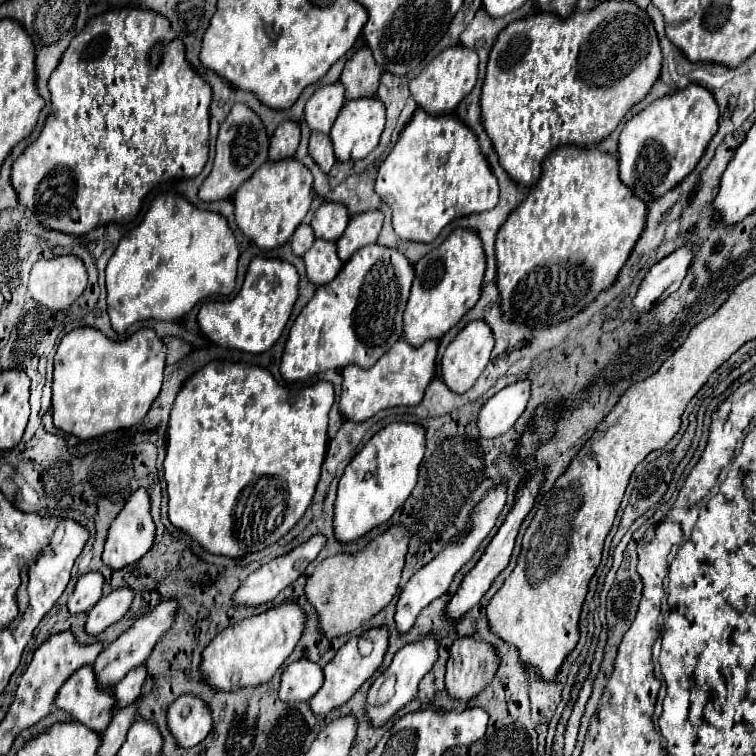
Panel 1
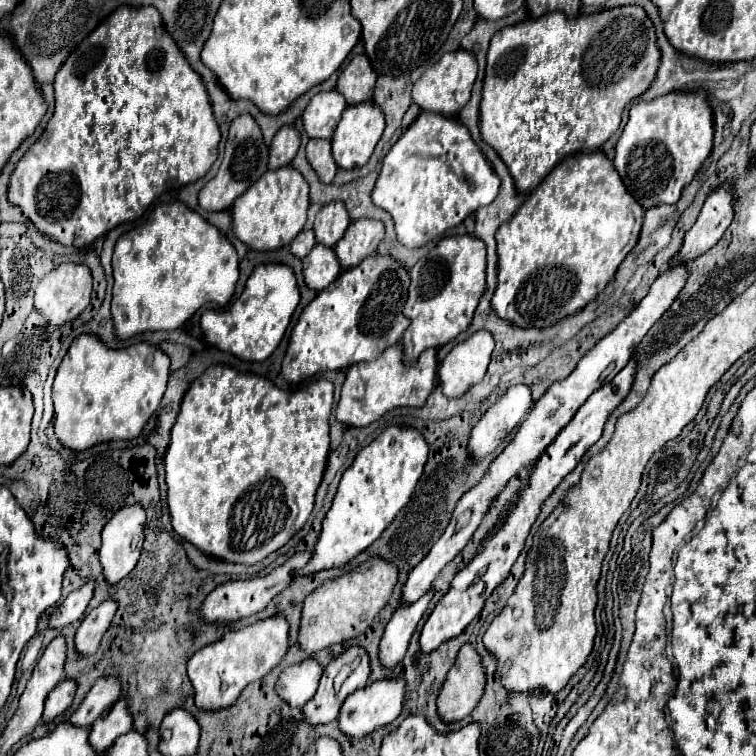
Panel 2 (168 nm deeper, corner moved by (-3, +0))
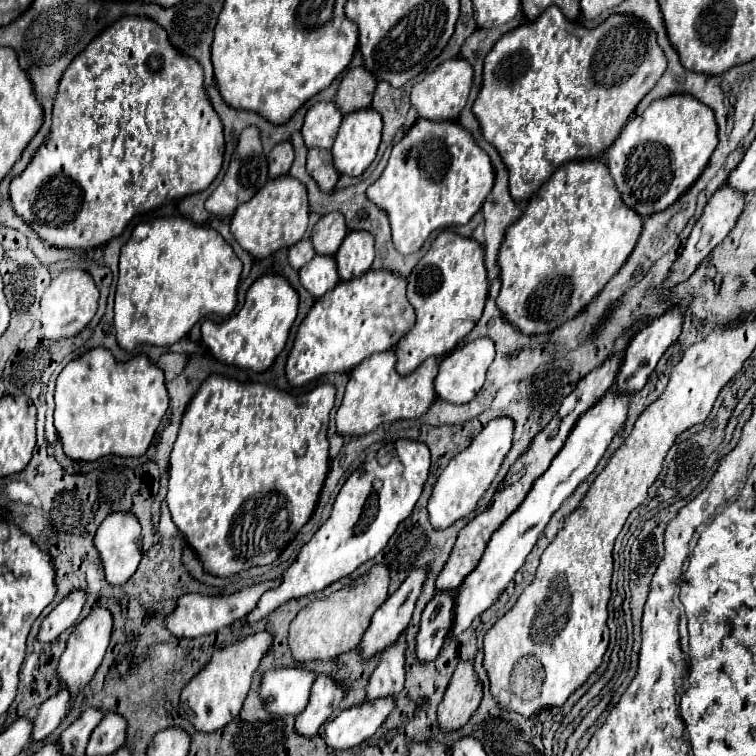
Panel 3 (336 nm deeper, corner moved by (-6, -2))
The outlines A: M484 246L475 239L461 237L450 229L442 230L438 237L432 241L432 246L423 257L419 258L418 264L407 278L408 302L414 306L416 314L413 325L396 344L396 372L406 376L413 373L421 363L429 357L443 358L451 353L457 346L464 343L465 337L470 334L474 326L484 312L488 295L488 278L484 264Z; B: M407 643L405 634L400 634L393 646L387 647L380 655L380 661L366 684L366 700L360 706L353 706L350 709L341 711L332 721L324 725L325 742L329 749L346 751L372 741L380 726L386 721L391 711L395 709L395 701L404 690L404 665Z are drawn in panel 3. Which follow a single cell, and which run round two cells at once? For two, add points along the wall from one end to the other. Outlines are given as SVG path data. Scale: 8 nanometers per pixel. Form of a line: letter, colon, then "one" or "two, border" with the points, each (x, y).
A: one
B: two, border (395, 700), (392, 697), (386, 696), (377, 698), (372, 702), (365, 702)

